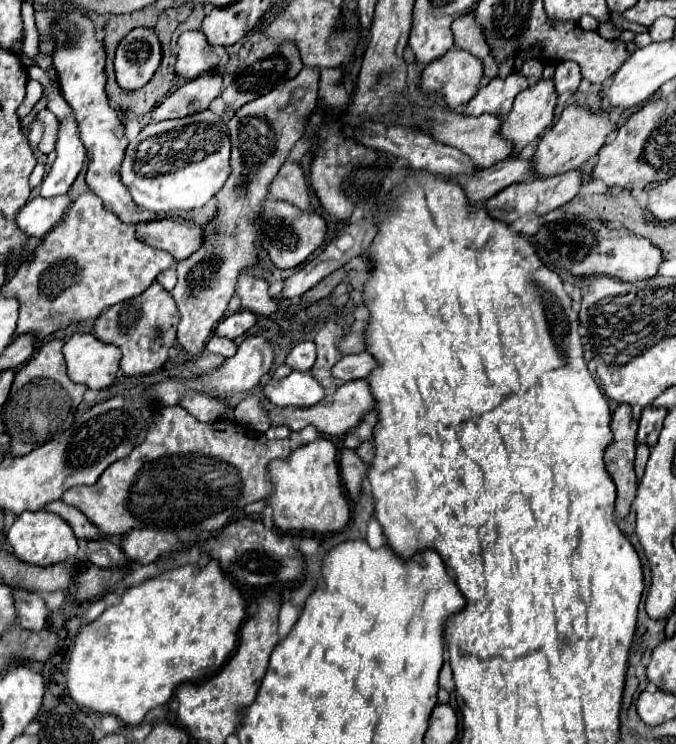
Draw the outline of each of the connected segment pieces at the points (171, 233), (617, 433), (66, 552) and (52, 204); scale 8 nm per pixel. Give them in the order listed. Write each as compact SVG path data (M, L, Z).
M167 216L163 220L137 224L137 236L159 250L175 252L175 260L185 260L203 244L203 230L199 224Z
M621 404L613 412L611 430L613 430L615 442L605 452L605 464L607 464L607 472L611 474L617 486L615 520L621 520L629 514L629 508L637 490L637 476L633 470L637 422L633 420L629 404Z
M37 510L19 514L13 526L7 530L7 542L13 546L13 554L27 564L37 566L51 566L57 562L65 562L67 558L75 558L77 554L77 538L71 526L53 512Z
M37 196L29 200L25 208L19 212L17 224L25 234L33 238L43 238L51 228L59 224L69 204L71 204L69 196L53 196L53 198Z

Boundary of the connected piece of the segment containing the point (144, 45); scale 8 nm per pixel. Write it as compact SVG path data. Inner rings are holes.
M135 28L119 44L115 54L117 84L127 90L143 88L161 62L161 44L153 30Z

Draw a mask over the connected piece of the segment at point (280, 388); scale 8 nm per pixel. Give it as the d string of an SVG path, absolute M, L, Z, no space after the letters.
M291 372L289 376L281 380L269 380L269 384L263 386L265 396L275 404L275 406L313 406L317 404L323 396L325 390L323 386L309 374L301 372Z

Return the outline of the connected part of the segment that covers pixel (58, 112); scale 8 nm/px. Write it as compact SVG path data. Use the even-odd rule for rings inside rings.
M51 82L51 92L49 92L49 98L47 98L47 108L61 120L61 118L67 118L69 114L73 114L71 112L71 108L67 106L67 102L63 100L63 96L61 96L61 92L59 92L59 88L57 88L57 84L55 82Z

